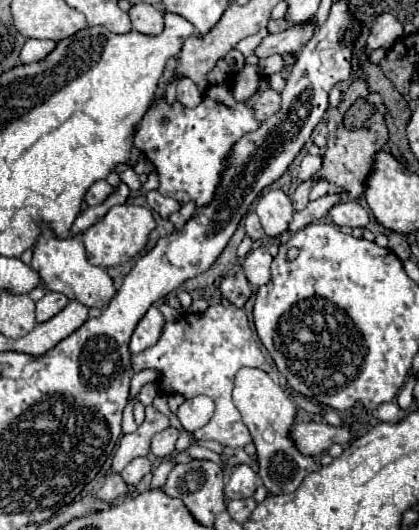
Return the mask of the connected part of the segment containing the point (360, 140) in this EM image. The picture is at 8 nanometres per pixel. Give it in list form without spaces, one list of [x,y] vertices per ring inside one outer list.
[[[361,79],[353,81],[349,85],[349,89],[343,93],[343,99],[341,103],[331,109],[327,113],[325,120],[327,121],[327,127],[329,127],[329,141],[327,141],[327,147],[325,147],[325,153],[323,153],[323,167],[319,169],[319,177],[325,177],[325,181],[337,185],[339,189],[343,189],[351,199],[359,199],[363,189],[365,189],[365,179],[371,171],[371,163],[373,163],[373,155],[387,145],[387,127],[385,127],[385,121],[383,121],[383,113],[373,113],[371,119],[367,119],[359,129],[355,131],[349,131],[345,125],[343,125],[343,117],[347,113],[347,109],[359,99],[359,97],[367,97],[367,87]]]

